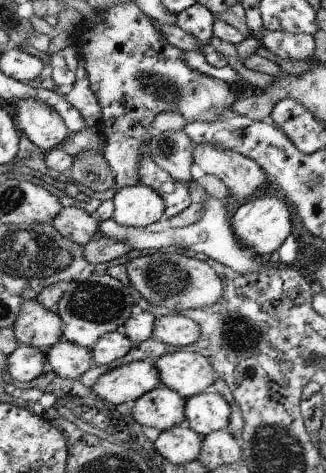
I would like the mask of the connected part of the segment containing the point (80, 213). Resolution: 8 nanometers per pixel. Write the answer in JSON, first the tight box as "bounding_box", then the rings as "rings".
{"bounding_box":[50,207,101,246],"rings":[[[62,207],[50,223],[63,237],[80,246],[101,237],[99,222],[81,208]]]}

